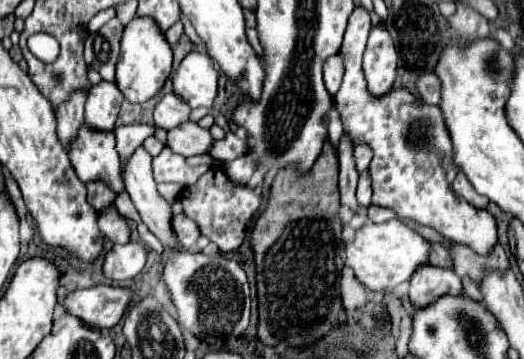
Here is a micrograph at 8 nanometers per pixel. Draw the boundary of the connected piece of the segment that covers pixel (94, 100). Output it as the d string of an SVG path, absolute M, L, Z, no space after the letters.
M101 80L99 84L91 86L85 104L85 124L103 132L113 130L123 100L125 100L123 94L113 82Z

